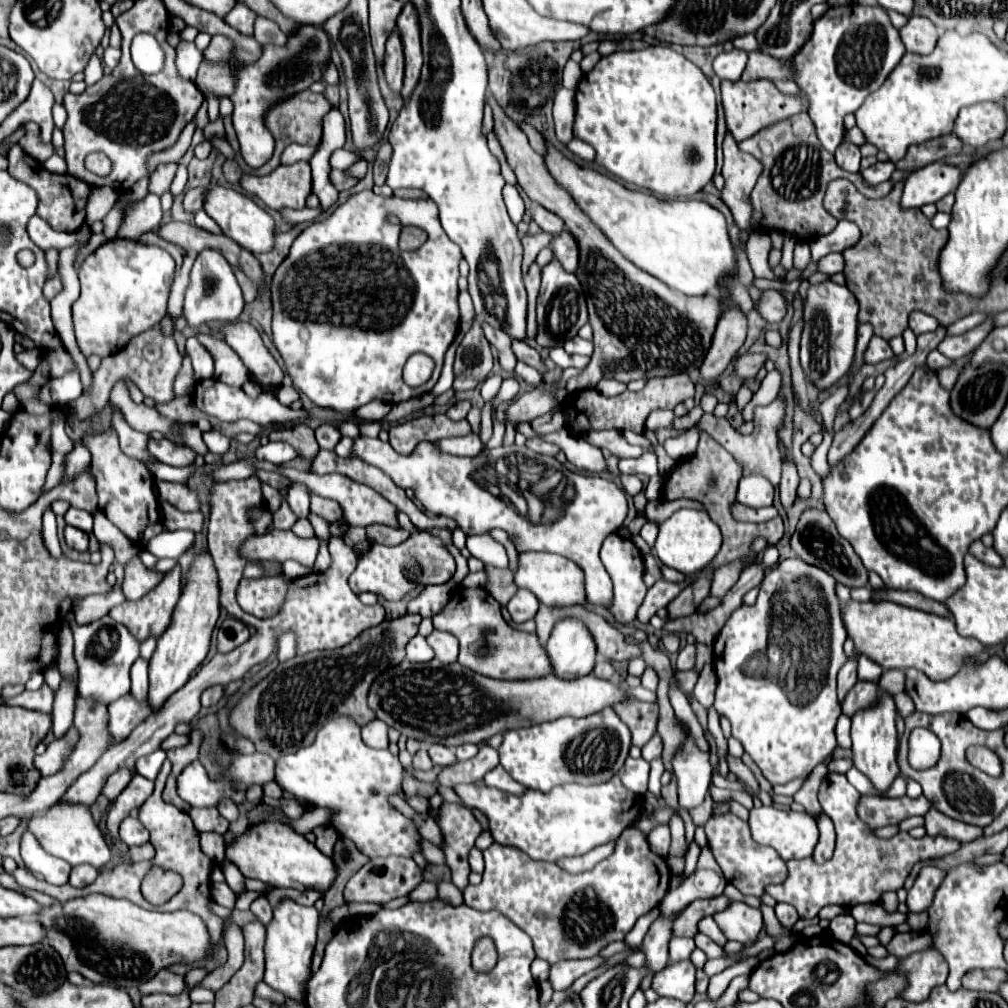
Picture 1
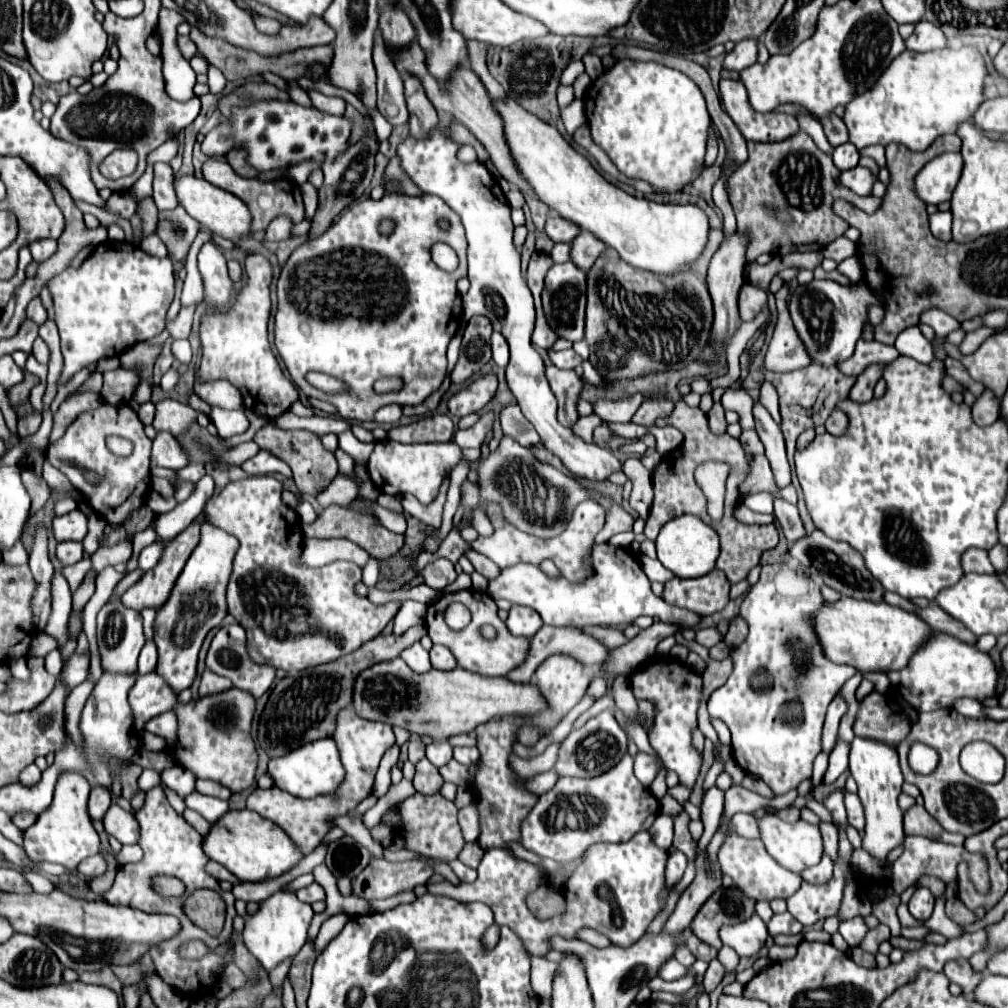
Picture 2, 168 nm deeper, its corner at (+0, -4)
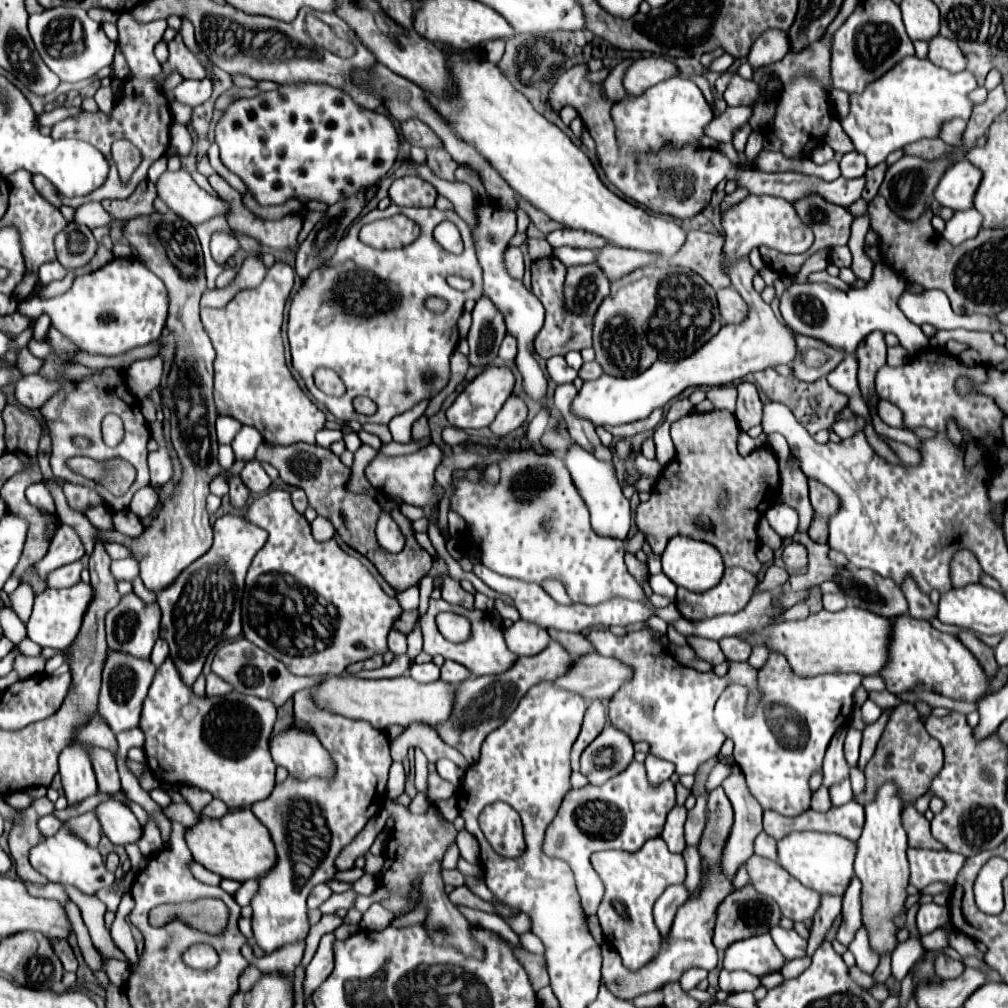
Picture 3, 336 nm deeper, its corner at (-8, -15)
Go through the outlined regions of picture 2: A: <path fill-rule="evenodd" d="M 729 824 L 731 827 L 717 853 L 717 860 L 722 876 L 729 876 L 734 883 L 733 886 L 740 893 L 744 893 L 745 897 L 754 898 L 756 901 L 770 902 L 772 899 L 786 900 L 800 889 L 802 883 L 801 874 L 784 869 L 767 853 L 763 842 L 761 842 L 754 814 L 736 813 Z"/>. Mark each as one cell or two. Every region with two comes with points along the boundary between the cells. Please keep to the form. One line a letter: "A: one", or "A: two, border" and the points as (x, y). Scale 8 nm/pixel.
A: two, border (731, 826), (741, 836), (759, 838)

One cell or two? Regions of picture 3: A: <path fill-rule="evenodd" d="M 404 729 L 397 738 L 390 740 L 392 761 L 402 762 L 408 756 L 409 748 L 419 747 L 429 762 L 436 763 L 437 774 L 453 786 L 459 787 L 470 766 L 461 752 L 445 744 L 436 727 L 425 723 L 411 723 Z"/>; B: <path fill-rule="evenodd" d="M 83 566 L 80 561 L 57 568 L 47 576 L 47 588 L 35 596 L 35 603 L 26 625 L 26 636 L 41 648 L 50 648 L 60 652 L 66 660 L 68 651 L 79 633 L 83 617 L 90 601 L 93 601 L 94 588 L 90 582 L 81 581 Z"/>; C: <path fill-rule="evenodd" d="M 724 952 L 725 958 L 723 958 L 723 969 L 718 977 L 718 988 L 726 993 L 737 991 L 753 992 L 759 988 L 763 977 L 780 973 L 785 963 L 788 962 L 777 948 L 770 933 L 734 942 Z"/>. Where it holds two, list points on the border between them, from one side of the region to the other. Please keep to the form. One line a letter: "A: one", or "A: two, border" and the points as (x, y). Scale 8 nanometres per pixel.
A: two, border (436, 763), (441, 758), (448, 758), (464, 771)
B: two, border (80, 581), (65, 587), (46, 589)
C: two, border (723, 969), (729, 971), (742, 969), (760, 979)

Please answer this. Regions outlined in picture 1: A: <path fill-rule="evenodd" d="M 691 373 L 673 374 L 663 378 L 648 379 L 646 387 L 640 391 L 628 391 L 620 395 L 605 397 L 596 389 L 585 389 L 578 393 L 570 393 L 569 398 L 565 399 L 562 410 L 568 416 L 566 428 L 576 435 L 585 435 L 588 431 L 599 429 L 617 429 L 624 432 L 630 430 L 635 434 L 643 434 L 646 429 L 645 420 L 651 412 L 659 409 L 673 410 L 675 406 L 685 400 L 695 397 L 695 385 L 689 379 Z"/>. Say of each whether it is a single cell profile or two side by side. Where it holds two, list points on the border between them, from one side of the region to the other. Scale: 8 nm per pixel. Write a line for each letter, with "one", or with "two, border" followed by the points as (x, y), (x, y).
A: one

